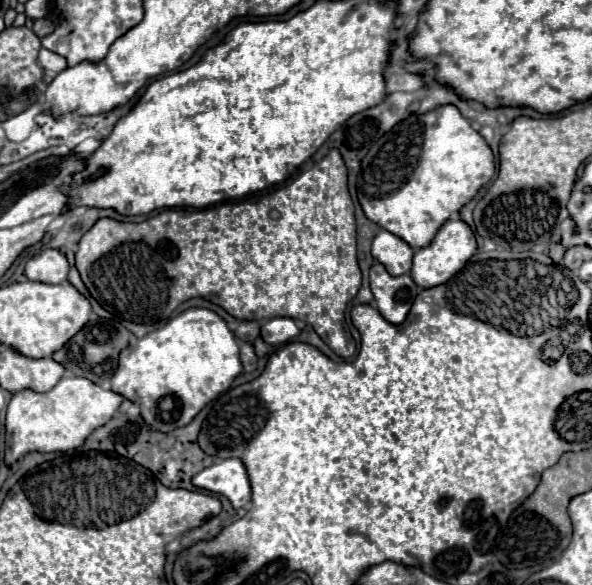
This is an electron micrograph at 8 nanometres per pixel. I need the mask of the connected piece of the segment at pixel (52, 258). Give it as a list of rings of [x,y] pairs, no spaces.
[[[42,250],[26,262],[24,274],[28,280],[44,282],[44,284],[62,284],[68,278],[68,260],[58,250]]]

